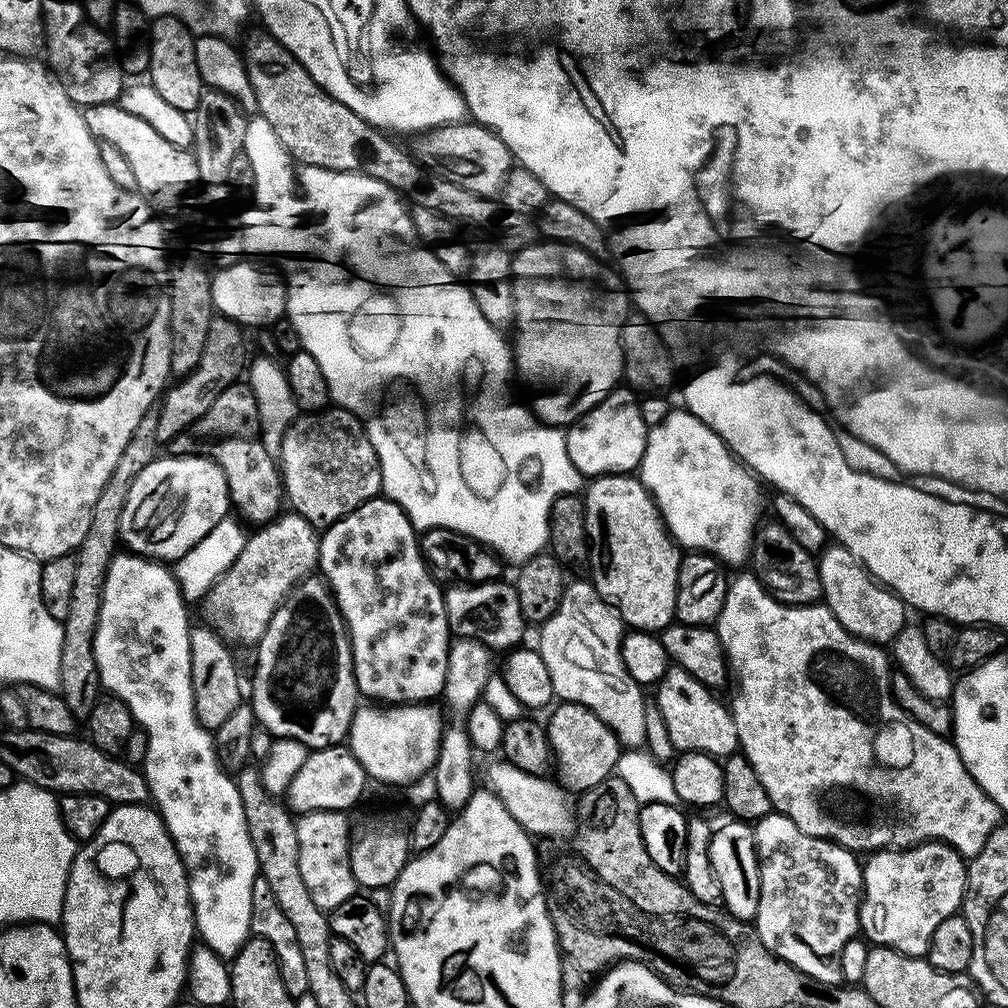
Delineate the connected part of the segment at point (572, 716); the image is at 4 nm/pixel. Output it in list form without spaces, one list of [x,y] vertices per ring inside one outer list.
[[[560,702],[551,712],[552,717],[546,720],[546,727],[558,772],[560,768],[559,783],[580,794],[587,792],[589,788],[597,788],[617,771],[622,753],[619,738],[610,730],[610,726],[606,726],[606,722],[602,722],[602,718],[598,718],[598,714],[581,704]]]

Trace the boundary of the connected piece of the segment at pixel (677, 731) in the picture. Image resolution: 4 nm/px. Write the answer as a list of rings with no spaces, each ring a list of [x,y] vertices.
[[[669,667],[668,673],[655,685],[654,702],[666,718],[666,730],[677,753],[703,752],[706,756],[727,758],[739,749],[738,734],[734,730],[729,705],[719,700],[713,689],[698,682],[685,668]]]

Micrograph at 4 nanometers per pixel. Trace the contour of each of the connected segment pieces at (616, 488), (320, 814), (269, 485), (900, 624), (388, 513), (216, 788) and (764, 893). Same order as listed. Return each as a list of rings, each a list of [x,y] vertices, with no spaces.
[[[635,475],[597,476],[589,484],[592,485],[589,486],[588,493],[586,493],[587,488],[583,493],[583,496],[585,496],[584,501],[582,501],[582,507],[584,509],[584,531],[588,534],[590,545],[590,568],[592,564],[590,583],[595,588],[596,593],[614,609],[629,629],[651,632],[653,634],[659,633],[676,620],[676,591],[678,590],[678,570],[680,569],[681,549],[678,547],[676,541],[672,539],[672,534],[669,532],[668,527],[664,525],[664,519],[660,516],[660,508],[657,506],[656,500],[648,493],[647,486]]]
[[[318,810],[305,812],[296,821],[298,830],[298,868],[302,870],[302,879],[306,882],[306,890],[310,890],[310,898],[319,908],[331,910],[342,906],[346,898],[357,895],[358,885],[354,878],[354,870],[350,866],[350,824],[348,828],[347,811],[335,812],[334,810]]]
[[[235,382],[229,385],[228,388],[222,389],[210,408],[206,410],[204,416],[188,428],[187,431],[178,433],[175,438],[166,444],[166,448],[174,456],[187,456],[191,450],[193,453],[203,454],[209,460],[213,460],[222,470],[222,474],[226,474],[228,498],[231,507],[235,511],[237,508],[241,512],[239,515],[245,521],[248,519],[250,523],[256,524],[252,526],[263,526],[268,521],[275,520],[277,516],[281,515],[282,508],[280,508],[280,503],[283,505],[286,500],[282,472],[278,467],[277,461],[267,452],[266,446],[263,445],[258,402],[255,401],[251,386],[247,382]]]
[[[835,542],[829,543],[819,553],[818,563],[822,578],[823,603],[842,622],[850,634],[868,640],[871,644],[891,645],[892,640],[909,623],[909,609],[903,600],[890,588],[885,588],[876,577],[870,575],[854,554]]]
[[[377,498],[323,529],[320,536],[318,572],[328,581],[348,628],[359,695],[388,706],[427,704],[443,693],[448,655],[454,639],[448,625],[444,592],[428,571],[415,530],[413,517],[407,516],[402,506],[387,498]]]
[[[117,554],[113,556],[106,582],[102,590],[102,606],[98,614],[98,626],[94,634],[94,662],[98,666],[100,675],[100,687],[109,697],[118,699],[123,702],[130,710],[133,721],[142,731],[148,735],[148,749],[144,752],[144,764],[142,771],[146,782],[148,783],[148,794],[151,803],[158,809],[160,817],[163,818],[164,824],[168,828],[168,833],[172,835],[174,846],[178,850],[180,860],[184,864],[184,869],[188,872],[188,893],[192,899],[192,917],[196,919],[196,931],[199,939],[214,954],[218,954],[222,959],[232,961],[242,950],[242,946],[247,942],[252,930],[252,899],[250,890],[254,886],[256,877],[260,871],[258,858],[254,854],[254,842],[250,842],[250,834],[246,826],[246,814],[242,810],[242,798],[238,798],[235,779],[220,763],[217,756],[217,744],[213,733],[209,729],[201,726],[196,711],[194,710],[194,690],[192,689],[192,679],[190,678],[190,623],[188,624],[189,605],[185,603],[183,594],[180,592],[180,583],[176,580],[171,571],[168,572],[163,563],[150,560],[135,554]]]
[[[775,810],[766,818],[755,821],[754,831],[760,867],[760,897],[754,921],[758,938],[762,938],[766,950],[819,984],[840,984],[840,951],[846,942],[857,939],[860,932],[864,874],[857,853],[829,840],[814,838],[806,834],[806,830],[798,830],[791,818]]]

